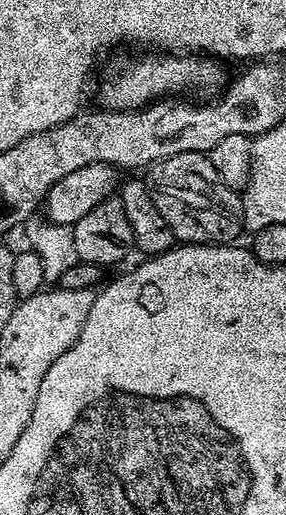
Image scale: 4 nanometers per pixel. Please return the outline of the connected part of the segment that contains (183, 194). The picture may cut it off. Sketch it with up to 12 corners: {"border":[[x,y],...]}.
{"border":[[203,152],[149,167],[182,244],[234,244],[242,196]]}

